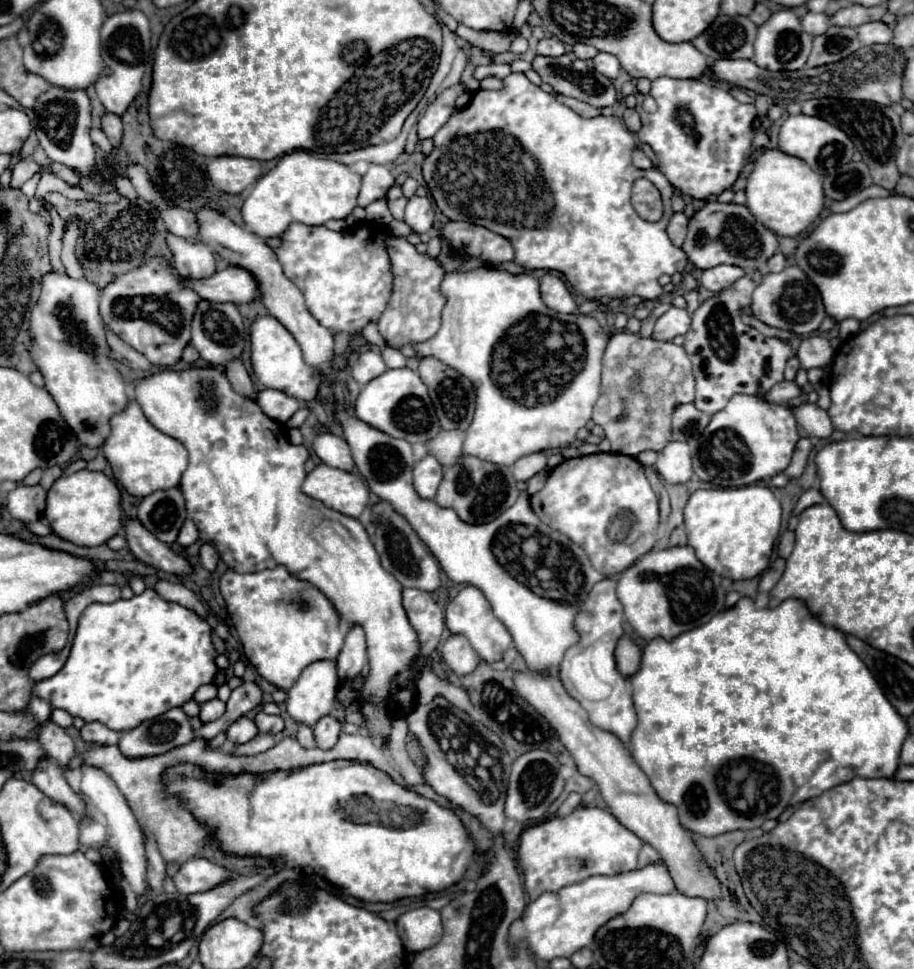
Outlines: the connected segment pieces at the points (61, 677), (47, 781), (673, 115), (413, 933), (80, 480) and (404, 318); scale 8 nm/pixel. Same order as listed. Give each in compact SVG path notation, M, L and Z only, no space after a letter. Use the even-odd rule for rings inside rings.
M147 588L131 600L111 604L91 604L83 610L71 654L59 674L35 682L35 694L49 698L51 708L61 708L71 716L81 716L85 722L99 720L111 730L133 730L145 720L151 720L175 706L193 698L201 684L209 684L217 672L215 648L211 644L211 628L195 612L163 600L155 590Z
M47 756L39 758L39 766L35 766L35 770L31 772L31 782L41 792L45 792L49 798L65 804L69 810L77 812L79 816L87 814L83 800L67 784L67 780L63 776L63 770L53 760L49 760Z
M657 78L651 82L649 92L657 102L657 114L647 114L641 110L643 106L643 94L637 94L637 106L635 110L641 116L641 130L637 132L637 138L653 148L653 152L659 158L659 170L663 176L677 188L679 192L705 200L709 194L721 194L723 190L731 188L737 180L745 158L753 150L753 120L757 118L757 110L753 104L741 104L737 102L727 90L705 84L701 80L675 80L675 78Z
M427 906L409 910L403 916L399 916L397 930L399 930L399 938L403 940L405 950L409 952L427 950L435 946L435 942L439 942L439 938L443 936L439 912Z
M79 470L55 480L47 492L47 510L43 510L53 534L77 546L101 546L121 528L121 496L113 480L103 472Z
M391 236L385 246L391 258L393 288L387 308L379 318L379 332L393 346L423 342L439 330L439 314L445 304L445 296L439 292L439 284L445 276L445 270L437 264L435 258L419 254L415 246L401 236Z

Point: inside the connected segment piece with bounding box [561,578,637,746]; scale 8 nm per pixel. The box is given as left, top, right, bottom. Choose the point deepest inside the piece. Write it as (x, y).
(588, 672)

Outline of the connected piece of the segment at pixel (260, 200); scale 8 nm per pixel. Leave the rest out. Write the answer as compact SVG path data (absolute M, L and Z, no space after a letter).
M308 150L285 154L279 164L263 174L253 190L247 194L241 214L247 230L261 238L281 236L291 222L305 226L321 226L331 218L345 220L357 206L361 176L351 172L345 164L333 162L327 155Z

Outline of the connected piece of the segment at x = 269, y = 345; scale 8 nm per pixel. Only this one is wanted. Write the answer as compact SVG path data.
M273 316L255 318L251 322L249 338L251 338L253 372L255 372L257 380L265 388L281 390L281 392L285 392L287 396L291 396L291 398L295 398L299 402L309 402L309 400L313 400L317 396L319 372L315 368L307 366L297 340L293 338L291 332L287 332L287 328L277 318L273 318Z

